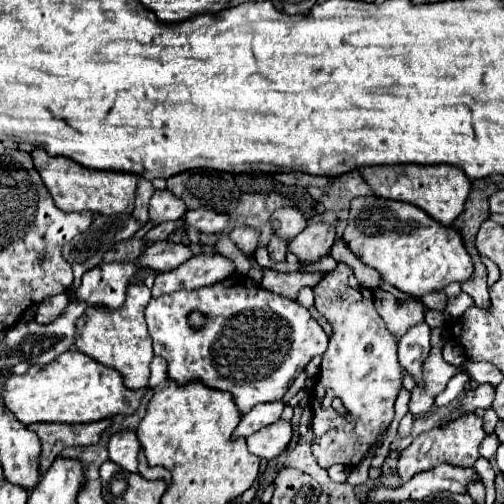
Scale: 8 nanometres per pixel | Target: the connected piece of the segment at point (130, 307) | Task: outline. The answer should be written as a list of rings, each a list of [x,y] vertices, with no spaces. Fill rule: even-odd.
[[[131,284],[127,290],[127,300],[123,308],[111,312],[109,308],[87,308],[85,316],[77,322],[79,338],[75,340],[75,348],[101,364],[107,364],[119,370],[125,378],[127,388],[145,388],[149,382],[149,364],[153,360],[151,338],[145,324],[145,306],[151,302],[151,290],[143,284]]]

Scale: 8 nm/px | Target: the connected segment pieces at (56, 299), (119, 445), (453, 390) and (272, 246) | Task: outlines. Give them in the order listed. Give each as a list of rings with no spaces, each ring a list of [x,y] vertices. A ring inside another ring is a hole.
[[[65,292],[55,294],[55,296],[47,298],[47,300],[43,300],[43,302],[37,306],[35,322],[39,322],[39,324],[49,324],[49,322],[53,322],[53,320],[65,310],[65,304],[67,304]]]
[[[133,430],[115,432],[109,440],[109,458],[129,472],[137,472],[139,452],[141,452],[141,442],[137,438],[137,432]]]
[[[458,373],[450,379],[445,390],[435,398],[436,406],[446,406],[465,390],[470,377],[466,373]]]
[[[273,236],[271,238],[271,242],[269,242],[269,246],[267,246],[267,250],[269,250],[269,256],[273,258],[273,260],[285,260],[285,254],[287,254],[287,240],[279,240],[279,236]]]

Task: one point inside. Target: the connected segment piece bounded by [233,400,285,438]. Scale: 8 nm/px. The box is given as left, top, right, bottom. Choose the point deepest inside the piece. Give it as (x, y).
(264, 414)

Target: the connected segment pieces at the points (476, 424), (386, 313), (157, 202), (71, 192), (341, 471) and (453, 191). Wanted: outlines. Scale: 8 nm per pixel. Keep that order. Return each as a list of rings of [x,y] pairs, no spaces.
[[[463,414],[451,422],[447,422],[445,426],[433,428],[425,434],[419,434],[401,454],[399,454],[399,464],[397,464],[397,472],[401,476],[401,482],[407,482],[409,478],[413,478],[415,474],[423,472],[423,470],[431,470],[439,464],[453,464],[453,466],[473,466],[475,460],[479,458],[479,444],[485,438],[485,430],[483,430],[483,418],[479,418],[477,414]]]
[[[373,290],[375,294],[375,306],[379,316],[385,320],[389,332],[399,340],[411,326],[419,324],[423,320],[423,304],[415,298],[409,300],[397,300],[391,292],[385,290]]]
[[[155,190],[151,204],[149,204],[149,218],[155,224],[169,222],[169,220],[179,220],[185,214],[185,204],[179,200],[175,194],[169,190]]]
[[[43,148],[33,150],[33,162],[39,170],[49,194],[53,196],[55,204],[65,212],[81,212],[91,210],[103,216],[121,216],[131,214],[135,204],[135,190],[139,176],[129,172],[111,172],[111,170],[91,170],[65,156],[49,156]]]
[[[336,464],[329,468],[329,476],[331,476],[333,482],[345,482],[347,476],[349,476],[349,472],[351,472],[351,468],[341,464]]]
[[[403,164],[385,168],[385,166],[367,166],[359,170],[367,186],[373,190],[375,196],[379,198],[389,198],[389,200],[401,200],[401,202],[411,202],[431,214],[437,222],[451,226],[453,220],[461,214],[465,198],[469,194],[471,182],[459,168],[451,164],[419,165]]]

